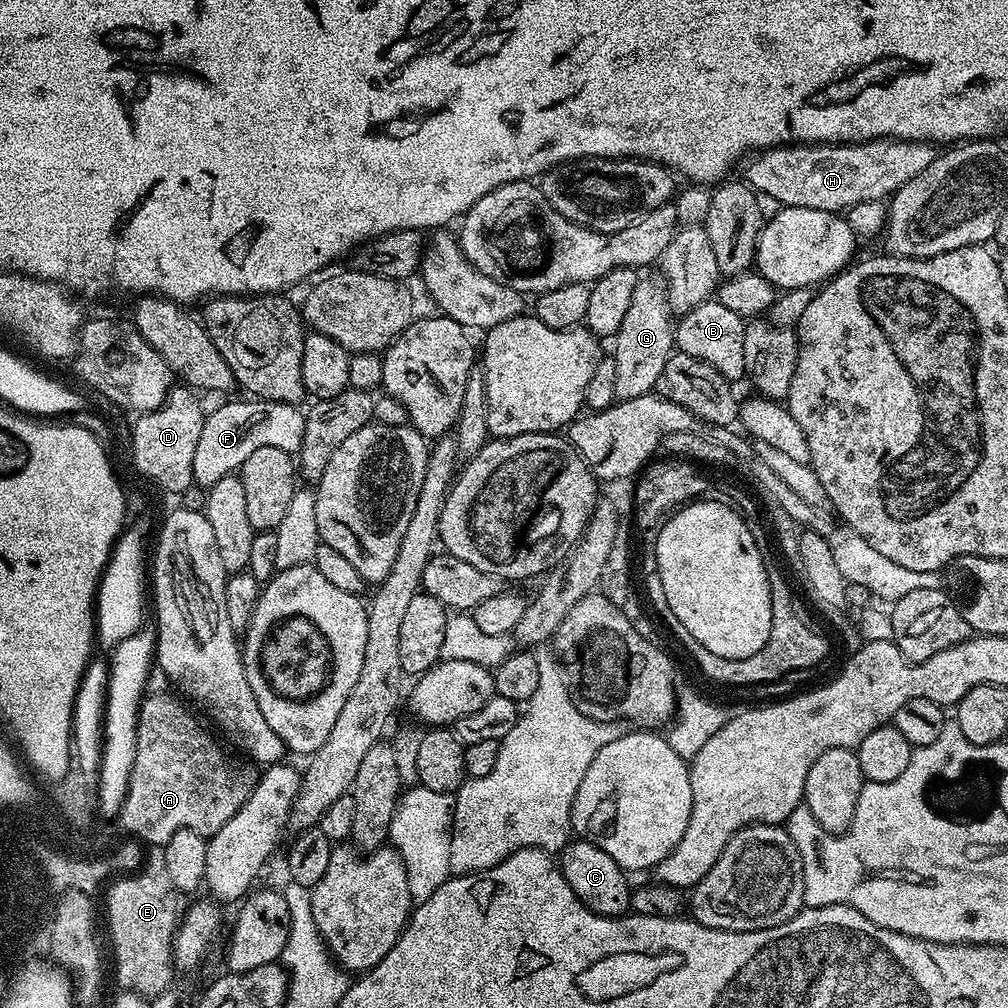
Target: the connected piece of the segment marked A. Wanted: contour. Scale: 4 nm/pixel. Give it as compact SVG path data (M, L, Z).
M156 692L145 695L140 704L137 754L118 824L148 846L164 845L183 828L211 838L238 814L252 793L254 776L232 764L219 742L200 725L193 709L180 700Z

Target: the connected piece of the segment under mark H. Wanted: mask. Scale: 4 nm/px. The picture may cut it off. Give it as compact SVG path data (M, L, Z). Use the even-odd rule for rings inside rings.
M891 138L863 140L861 144L786 144L757 151L747 161L749 164L745 166L742 176L748 187L757 193L778 198L780 205L785 208L809 208L840 214L858 206L858 202L883 201L902 186L906 186L910 178L918 178L918 174L922 174L922 170L926 170L926 166L936 160L938 152L932 148L935 147L931 143L922 140Z

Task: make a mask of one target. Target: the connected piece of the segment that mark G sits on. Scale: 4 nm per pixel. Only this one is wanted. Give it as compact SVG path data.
M641 275L634 286L634 298L630 298L630 307L622 326L618 326L614 337L614 366L618 370L618 379L614 385L617 400L629 400L647 396L662 374L668 357L674 352L674 313L670 307L668 289L659 275Z

